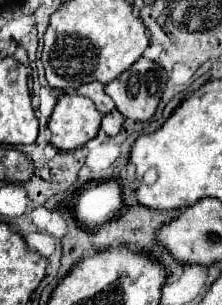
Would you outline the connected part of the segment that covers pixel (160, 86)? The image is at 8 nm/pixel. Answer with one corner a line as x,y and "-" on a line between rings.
140,58
106,86
106,94
124,118
144,122
154,116
166,90
166,80
166,70
160,64

